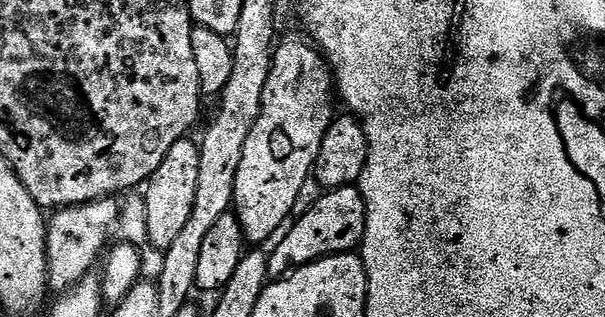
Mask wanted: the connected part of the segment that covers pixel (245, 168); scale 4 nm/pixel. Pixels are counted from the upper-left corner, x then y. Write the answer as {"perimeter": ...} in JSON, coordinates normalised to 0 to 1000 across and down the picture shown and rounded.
{"perimeter":[[[478,110],[463,126],[435,281],[431,353],[388,546],[383,662],[413,770],[438,773],[431,767],[450,757],[473,713],[471,688],[486,675],[484,650],[517,549],[527,457],[552,382],[550,312],[554,325],[550,230],[529,158],[504,117]]]}

